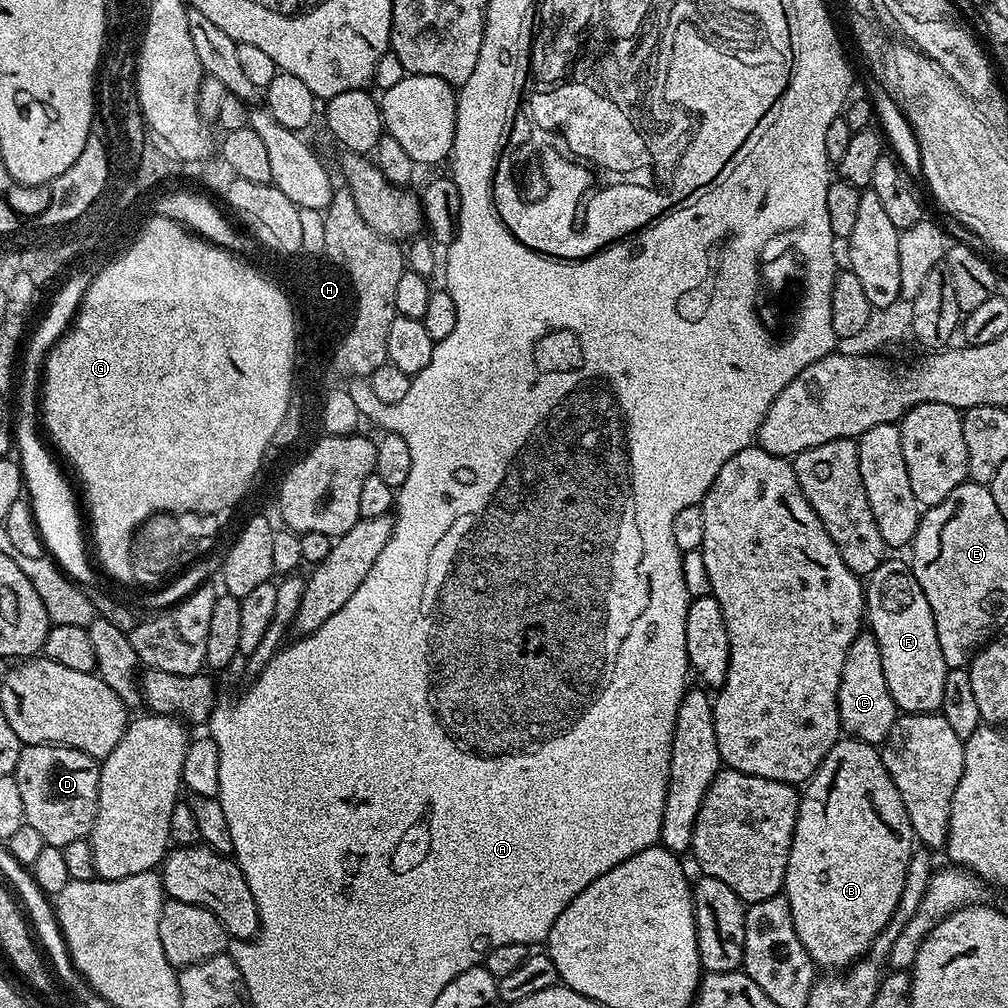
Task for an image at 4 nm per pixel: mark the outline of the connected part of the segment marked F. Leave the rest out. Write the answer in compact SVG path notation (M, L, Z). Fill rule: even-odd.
M885 558L867 577L866 624L882 650L882 674L886 674L886 686L890 686L897 709L904 714L940 712L949 666L938 646L930 602L905 561Z

